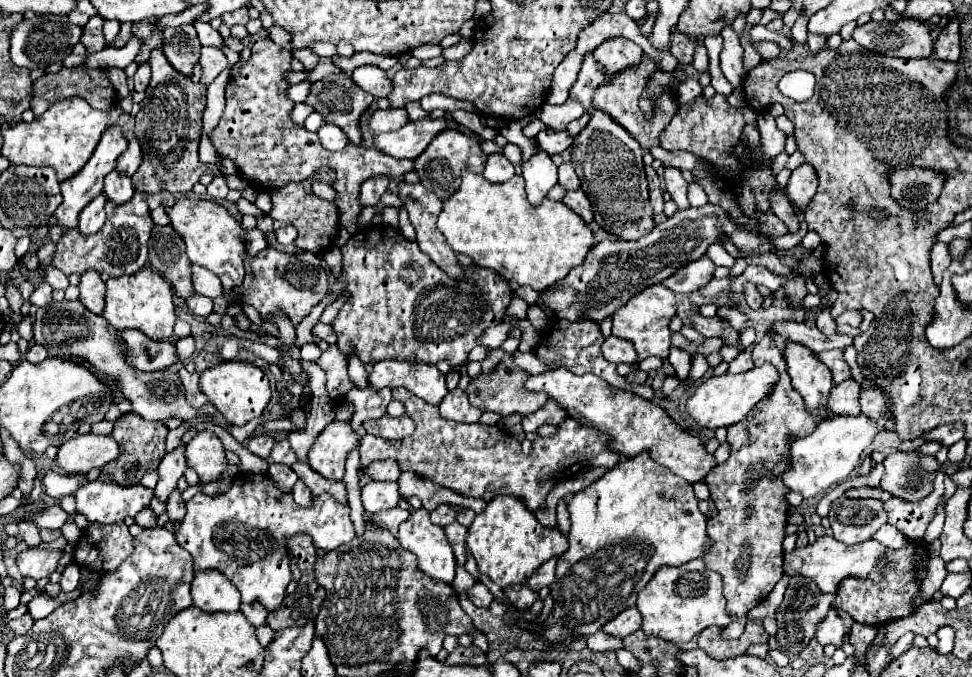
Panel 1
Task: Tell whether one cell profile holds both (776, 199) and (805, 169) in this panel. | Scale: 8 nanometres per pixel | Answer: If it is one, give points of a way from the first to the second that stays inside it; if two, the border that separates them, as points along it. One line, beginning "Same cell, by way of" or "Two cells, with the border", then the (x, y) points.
Two cells, with the border (781, 189), (788, 198), (788, 201), (790, 201), (799, 222), (801, 222)

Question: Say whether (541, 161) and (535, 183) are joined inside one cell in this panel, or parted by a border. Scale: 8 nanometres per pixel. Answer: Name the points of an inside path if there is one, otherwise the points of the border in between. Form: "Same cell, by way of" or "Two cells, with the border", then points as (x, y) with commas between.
Same cell, by way of (539, 172)

